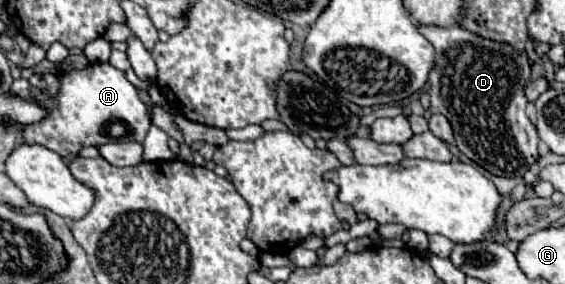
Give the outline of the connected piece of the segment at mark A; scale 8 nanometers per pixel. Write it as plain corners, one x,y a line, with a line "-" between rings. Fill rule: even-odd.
93,64
85,70
63,72
61,90
55,100
35,88
31,98
49,108
49,114
45,120
23,128
25,142
47,146
63,158
75,156
83,146
101,146
113,140
143,144
151,128
151,118
147,114
147,106
139,98
139,90
125,78
125,72
113,68
111,64
-
111,124
123,124
123,134
111,138

